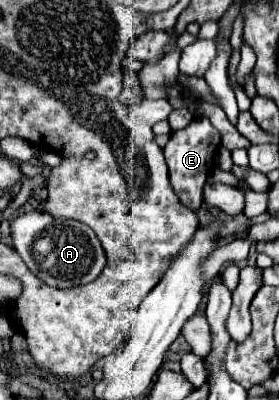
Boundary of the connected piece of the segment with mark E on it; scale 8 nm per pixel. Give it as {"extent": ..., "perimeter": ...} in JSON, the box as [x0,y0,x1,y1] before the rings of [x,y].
{"extent":[164,118,220,210],"perimeter":[[[196,118],[186,128],[172,132],[168,144],[164,146],[164,158],[168,164],[172,188],[176,190],[180,202],[194,210],[198,210],[202,204],[202,186],[216,165],[220,141],[218,130],[206,118]]]}

